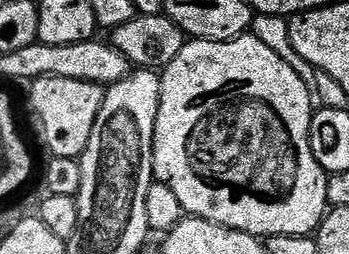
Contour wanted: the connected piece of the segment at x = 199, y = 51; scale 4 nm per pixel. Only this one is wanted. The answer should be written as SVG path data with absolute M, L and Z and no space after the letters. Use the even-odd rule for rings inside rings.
M250 33L242 35L240 39L233 41L205 41L204 39L191 39L177 53L177 57L167 67L162 68L161 101L157 109L157 125L155 126L155 140L153 141L153 169L155 179L158 182L169 185L181 201L184 212L188 216L204 219L210 223L216 223L222 227L228 227L234 231L244 231L256 237L268 235L311 235L318 232L323 223L323 216L329 210L327 201L328 172L313 157L311 148L311 117L313 114L313 92L265 45L256 35Z

